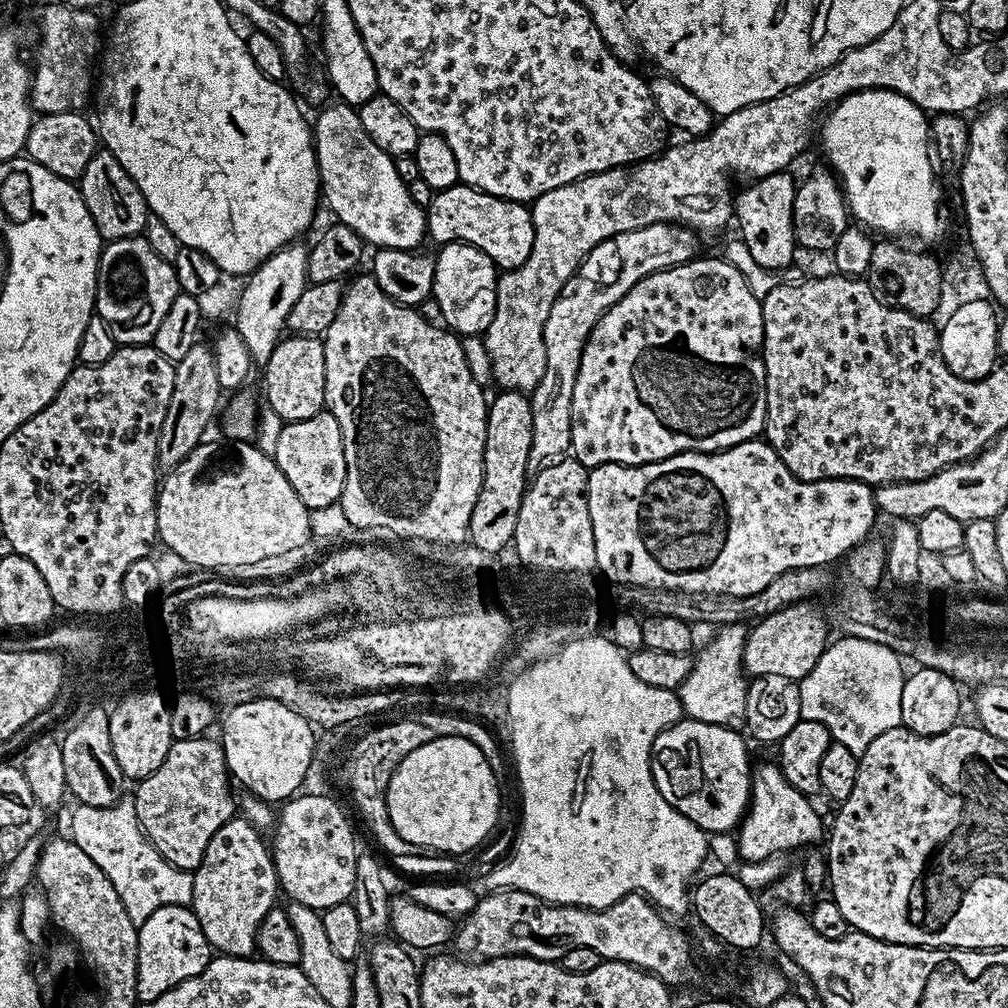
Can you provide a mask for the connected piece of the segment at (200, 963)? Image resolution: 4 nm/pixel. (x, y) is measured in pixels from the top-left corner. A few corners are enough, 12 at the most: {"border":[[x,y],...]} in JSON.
{"border":[[191,907],[138,928],[136,995],[202,974],[210,945]]}

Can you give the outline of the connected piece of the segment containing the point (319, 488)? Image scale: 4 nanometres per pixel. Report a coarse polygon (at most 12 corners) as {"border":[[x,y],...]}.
{"border":[[326,410],[283,425],[274,455],[310,510],[339,501],[346,454]]}

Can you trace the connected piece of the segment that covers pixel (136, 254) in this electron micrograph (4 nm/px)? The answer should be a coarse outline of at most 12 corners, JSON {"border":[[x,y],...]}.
{"border":[[143,235],[101,247],[94,312],[151,345],[179,292]]}

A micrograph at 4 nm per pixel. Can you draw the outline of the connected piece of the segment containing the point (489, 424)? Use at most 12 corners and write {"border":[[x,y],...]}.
{"border":[[491,397],[468,540],[511,545],[530,480],[532,401]]}

